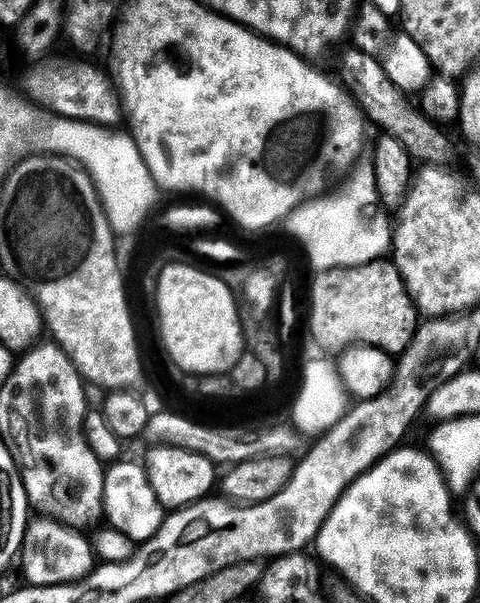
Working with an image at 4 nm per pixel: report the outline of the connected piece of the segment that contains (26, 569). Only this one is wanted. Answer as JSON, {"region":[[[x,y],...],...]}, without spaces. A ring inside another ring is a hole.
{"region":[[[55,517],[47,519],[32,518],[27,525],[27,532],[23,538],[23,549],[21,552],[21,564],[23,563],[23,575],[26,582],[33,587],[61,586],[63,584],[74,584],[80,580],[86,580],[97,567],[97,556],[92,540],[83,536],[82,530],[68,527],[67,524]]]}

